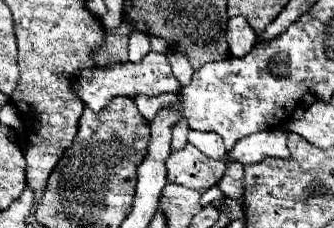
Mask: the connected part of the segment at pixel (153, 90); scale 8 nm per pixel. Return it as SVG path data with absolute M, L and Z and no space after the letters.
M147 53L139 63L115 63L107 67L91 67L91 69L81 69L73 81L73 91L77 97L83 101L85 107L91 111L99 113L103 107L111 103L113 97L129 97L135 99L137 95L145 97L157 97L161 93L175 93L181 89L181 83L173 77L171 65L163 53Z

